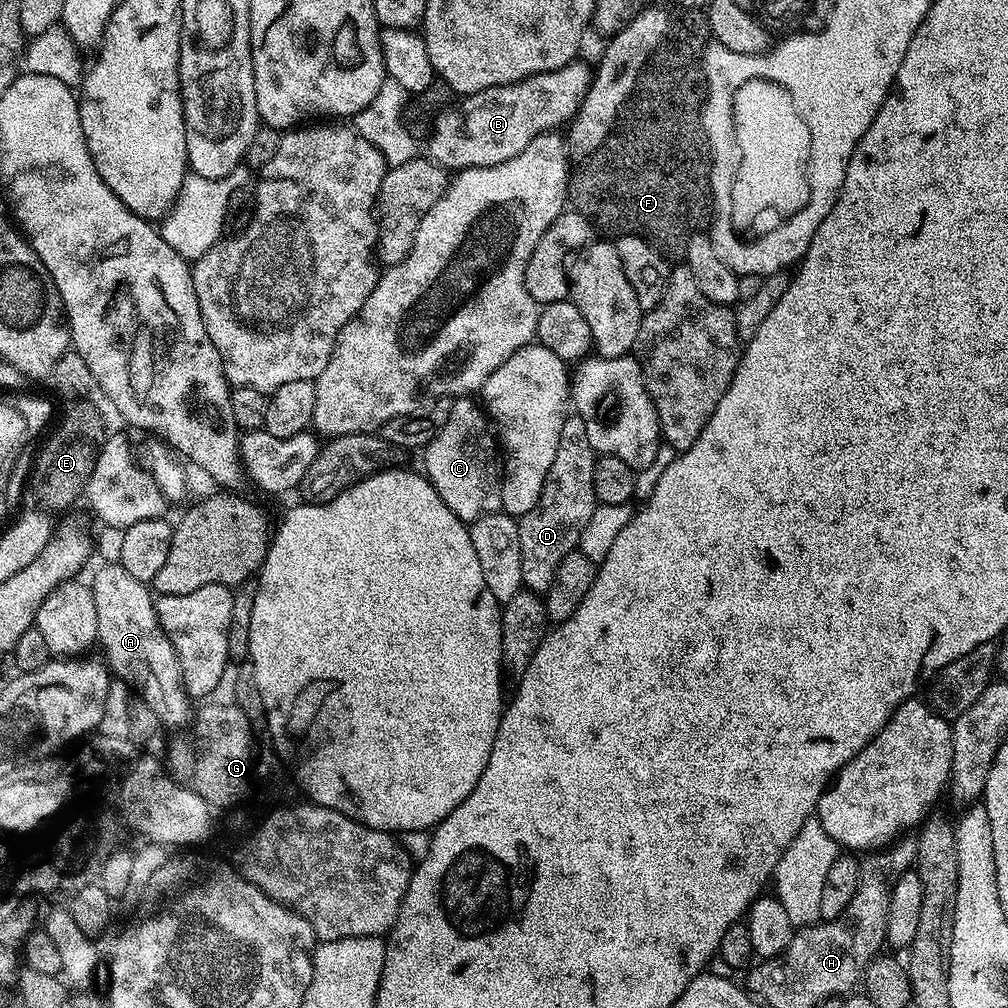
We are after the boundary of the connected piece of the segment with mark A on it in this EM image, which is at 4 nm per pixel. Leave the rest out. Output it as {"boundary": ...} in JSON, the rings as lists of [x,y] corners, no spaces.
{"boundary":[[[104,562],[99,566],[96,577],[90,580],[90,587],[98,614],[96,639],[99,647],[104,647],[103,659],[107,667],[134,690],[166,726],[182,723],[188,716],[190,697],[180,682],[174,646],[170,646],[156,617],[156,602],[149,585],[138,582],[138,578],[130,578],[119,563]]]}

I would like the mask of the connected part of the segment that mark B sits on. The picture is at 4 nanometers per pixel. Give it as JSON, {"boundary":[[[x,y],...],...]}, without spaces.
{"boundary":[[[573,62],[553,72],[534,74],[512,84],[499,84],[465,95],[457,108],[449,107],[435,117],[436,125],[430,128],[427,141],[427,155],[445,170],[459,170],[498,166],[514,158],[514,154],[522,154],[536,136],[559,129],[556,128],[559,124],[567,125],[580,109],[594,75],[589,65],[587,68],[580,63]]]}

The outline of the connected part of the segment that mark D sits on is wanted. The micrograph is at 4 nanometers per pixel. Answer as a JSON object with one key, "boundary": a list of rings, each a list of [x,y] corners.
{"boundary":[[[565,415],[562,434],[558,434],[558,454],[554,454],[554,466],[550,466],[550,474],[542,486],[542,494],[534,510],[518,520],[522,578],[527,591],[547,593],[550,582],[554,582],[558,562],[562,562],[566,554],[577,551],[582,530],[586,527],[586,522],[590,522],[590,514],[594,514],[598,503],[592,481],[597,455],[590,446],[590,438],[586,438],[586,422],[582,422],[578,415]]]}

